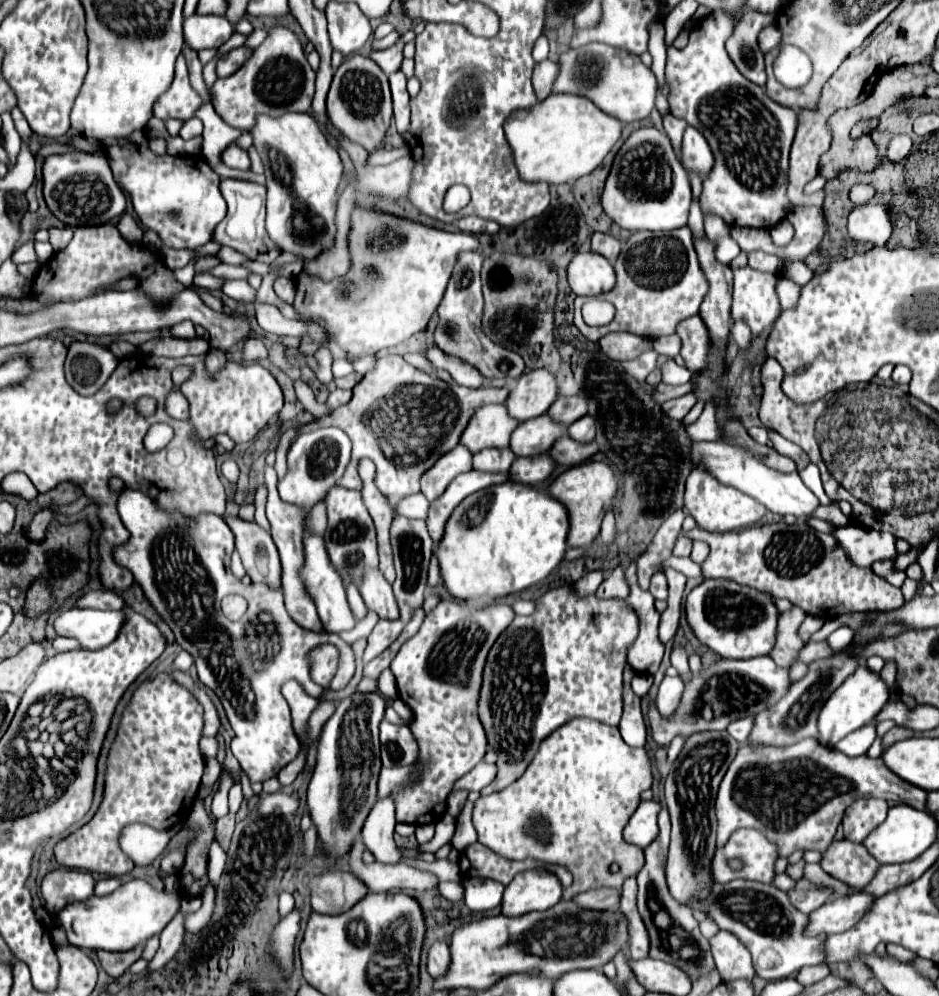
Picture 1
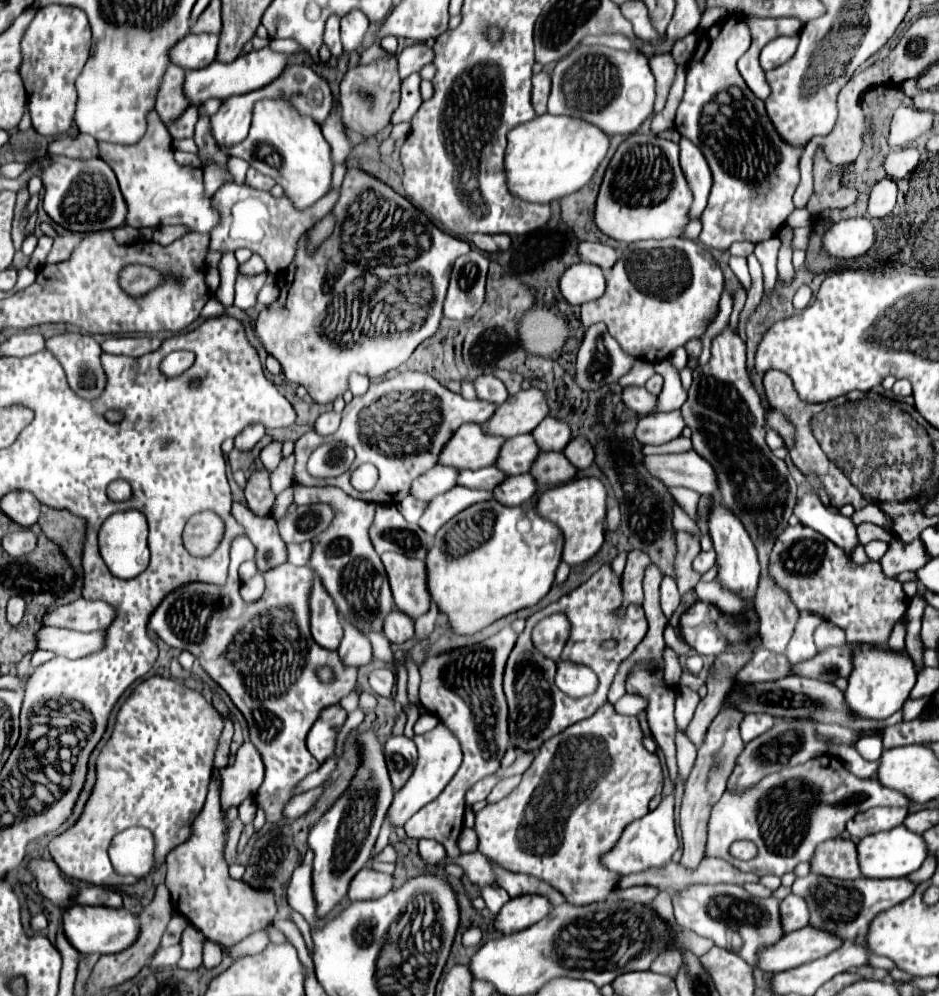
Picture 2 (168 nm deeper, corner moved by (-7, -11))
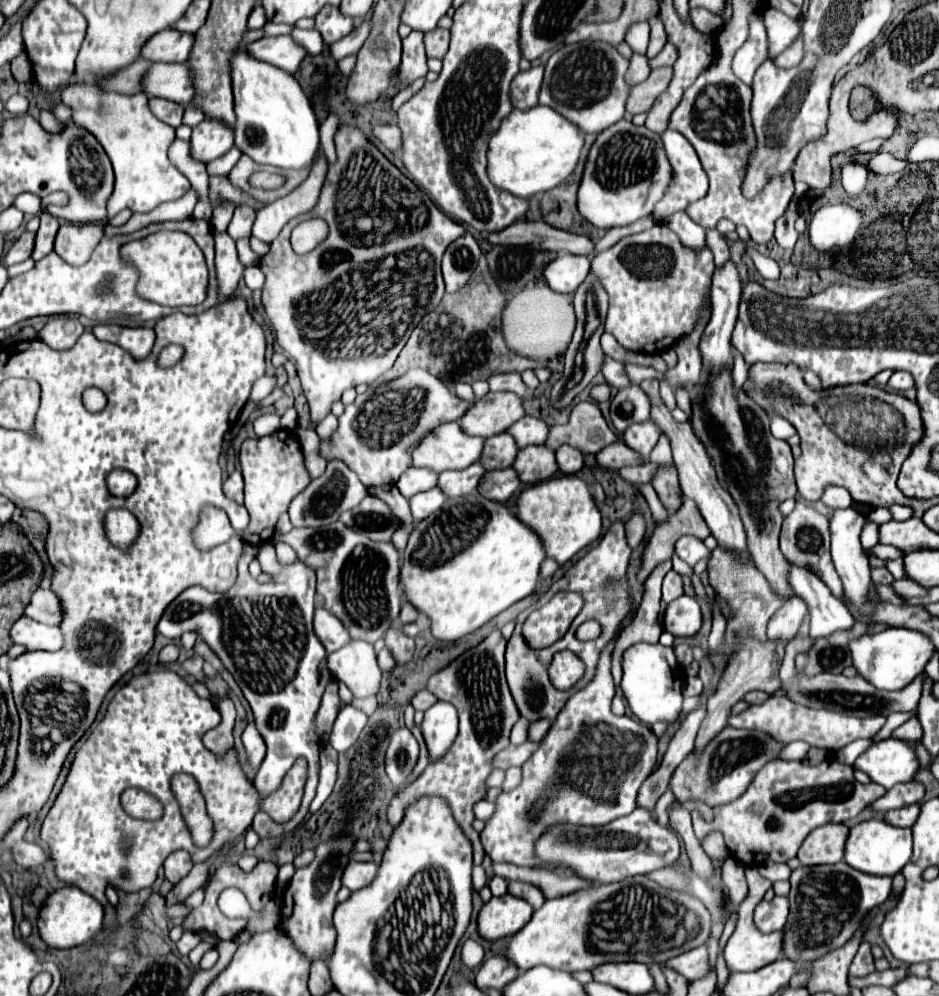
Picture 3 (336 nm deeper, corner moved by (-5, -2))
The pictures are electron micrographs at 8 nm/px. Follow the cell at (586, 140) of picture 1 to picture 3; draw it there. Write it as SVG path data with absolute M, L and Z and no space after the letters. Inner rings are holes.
M537 105L521 111L513 109L489 139L487 149L487 175L501 191L517 197L533 197L563 183L577 165L583 147L583 133L551 107Z

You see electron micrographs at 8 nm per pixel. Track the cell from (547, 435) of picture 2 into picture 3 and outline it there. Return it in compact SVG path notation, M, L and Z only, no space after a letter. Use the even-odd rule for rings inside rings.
M523 417L519 421L515 421L507 433L515 439L517 447L523 449L527 445L541 445L545 443L547 439L547 433L549 433L549 427L541 421L541 419L535 419L535 417Z

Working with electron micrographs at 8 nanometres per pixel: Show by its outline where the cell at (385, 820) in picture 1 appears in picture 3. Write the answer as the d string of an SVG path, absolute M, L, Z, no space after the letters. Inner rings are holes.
M437 701L425 711L421 731L429 749L429 759L439 759L457 737L457 711L447 701Z

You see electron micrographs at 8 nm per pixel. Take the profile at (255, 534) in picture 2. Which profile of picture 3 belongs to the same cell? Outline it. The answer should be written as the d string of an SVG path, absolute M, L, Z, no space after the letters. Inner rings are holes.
M235 471L227 477L227 481L223 483L223 491L229 499L233 499L237 503L243 503L243 477L241 477L241 471Z

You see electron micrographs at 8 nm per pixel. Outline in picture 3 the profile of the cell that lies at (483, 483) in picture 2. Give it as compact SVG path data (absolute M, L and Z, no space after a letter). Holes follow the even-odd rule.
M473 463L463 471L443 471L443 473L439 473L437 487L447 497L469 495L469 493L473 493L477 489L477 483L483 477L483 473L485 473L485 469L479 463Z

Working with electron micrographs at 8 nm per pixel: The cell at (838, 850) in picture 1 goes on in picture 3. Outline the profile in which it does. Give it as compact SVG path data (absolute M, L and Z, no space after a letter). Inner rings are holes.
M823 825L813 829L801 843L797 859L801 865L823 865L843 861L843 847L849 829L845 825Z

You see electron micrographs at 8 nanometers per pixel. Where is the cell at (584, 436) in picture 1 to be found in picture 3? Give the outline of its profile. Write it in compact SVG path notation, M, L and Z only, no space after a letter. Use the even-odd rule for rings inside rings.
M561 445L555 453L555 459L557 459L559 471L563 471L567 475L573 475L583 467L583 453L569 445Z

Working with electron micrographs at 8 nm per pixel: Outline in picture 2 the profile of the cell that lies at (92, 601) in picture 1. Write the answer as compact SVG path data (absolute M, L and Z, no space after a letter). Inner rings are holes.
M79 598L71 604L59 606L53 612L47 612L43 618L45 626L63 626L79 632L107 630L115 620L117 612L111 604L101 600L85 600Z

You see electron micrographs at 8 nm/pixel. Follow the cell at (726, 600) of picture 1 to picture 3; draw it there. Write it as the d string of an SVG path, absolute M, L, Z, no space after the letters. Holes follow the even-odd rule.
M681 595L671 601L663 615L663 627L675 637L691 637L701 627L701 609L697 599Z

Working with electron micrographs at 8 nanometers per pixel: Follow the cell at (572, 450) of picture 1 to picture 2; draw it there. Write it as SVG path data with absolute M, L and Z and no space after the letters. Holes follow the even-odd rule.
M541 452L533 464L533 478L539 486L559 486L575 478L579 470L567 460L563 452Z

